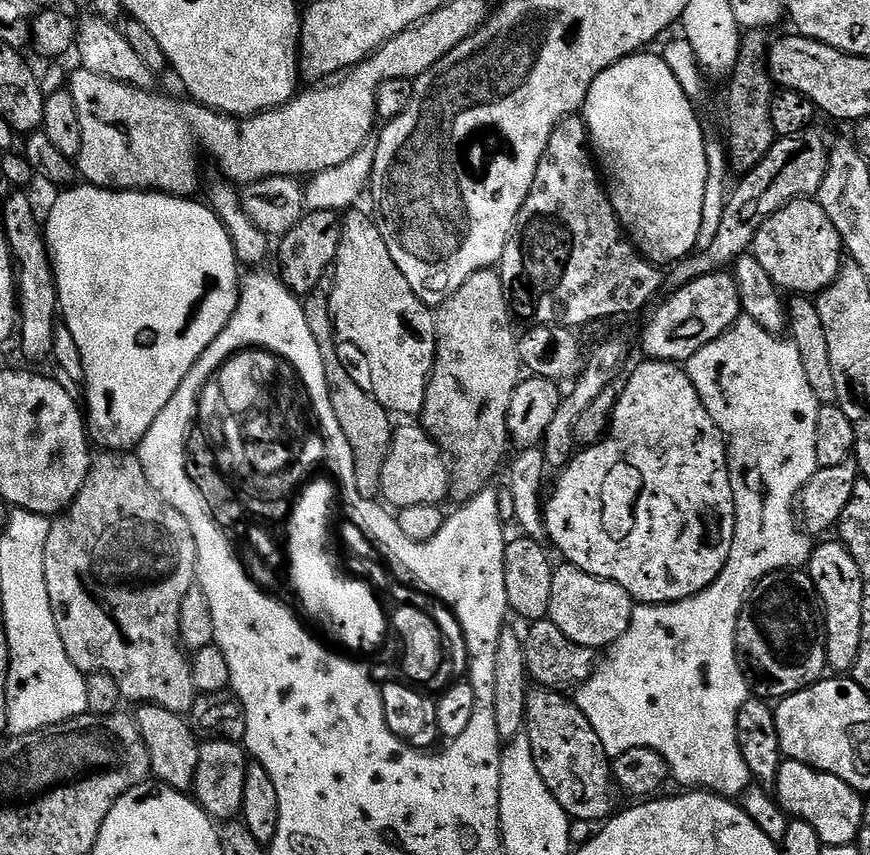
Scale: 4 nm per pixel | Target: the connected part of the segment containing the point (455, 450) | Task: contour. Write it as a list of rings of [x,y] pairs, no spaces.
[[[491,268],[470,274],[436,312],[436,365],[428,380],[422,427],[450,457],[450,496],[456,502],[473,500],[483,488],[489,487],[510,449],[510,398],[514,398],[514,390],[522,379],[520,355],[516,349],[518,332],[512,329],[512,320],[514,316],[499,271]]]

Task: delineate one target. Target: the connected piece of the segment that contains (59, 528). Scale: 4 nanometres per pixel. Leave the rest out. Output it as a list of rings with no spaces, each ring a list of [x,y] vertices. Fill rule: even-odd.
[[[101,451],[93,459],[90,470],[86,474],[86,482],[82,490],[74,498],[74,502],[63,513],[52,520],[50,538],[46,538],[46,594],[50,594],[50,610],[54,610],[54,622],[60,631],[62,646],[66,646],[66,654],[70,654],[70,662],[78,666],[85,674],[101,672],[110,674],[114,682],[118,682],[118,690],[125,701],[133,700],[133,705],[157,704],[171,712],[191,713],[198,695],[194,686],[192,661],[183,644],[180,643],[180,615],[182,600],[196,584],[196,547],[194,534],[190,534],[190,522],[174,506],[170,506],[156,493],[154,486],[146,478],[142,470],[139,455],[132,452]]]

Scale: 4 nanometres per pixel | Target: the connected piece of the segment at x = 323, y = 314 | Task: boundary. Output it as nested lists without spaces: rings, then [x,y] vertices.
[[[324,276],[322,282],[303,301],[306,322],[310,322],[310,330],[318,342],[318,350],[322,350],[322,362],[326,366],[326,382],[330,390],[330,406],[334,406],[334,414],[338,418],[338,426],[346,434],[346,442],[350,442],[350,450],[354,454],[354,483],[358,485],[358,494],[367,500],[381,499],[382,466],[386,466],[386,454],[390,454],[393,417],[380,405],[374,397],[366,394],[350,373],[346,371],[344,359],[340,357],[340,349],[336,343],[336,334],[332,331],[332,315],[328,309],[328,299],[332,293],[332,277]]]

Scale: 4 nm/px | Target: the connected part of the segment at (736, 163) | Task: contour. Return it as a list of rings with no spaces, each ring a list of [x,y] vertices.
[[[752,30],[740,41],[738,62],[727,77],[728,101],[724,108],[728,111],[728,142],[726,155],[733,173],[745,174],[758,166],[770,149],[776,145],[777,134],[770,122],[770,102],[774,85],[768,75],[766,57],[768,55],[769,37],[763,31]]]

